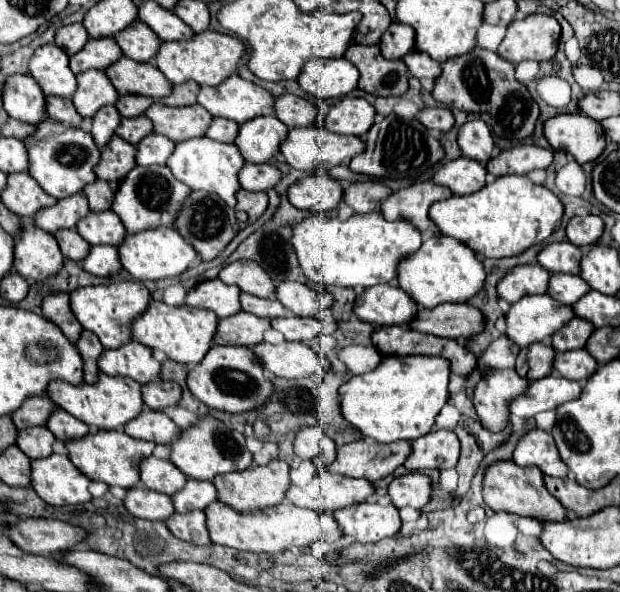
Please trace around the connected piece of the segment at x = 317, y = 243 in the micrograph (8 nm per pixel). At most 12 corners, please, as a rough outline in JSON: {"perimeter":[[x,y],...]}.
{"perimeter":[[381,211],[293,227],[301,271],[319,285],[391,283],[421,247]]}

